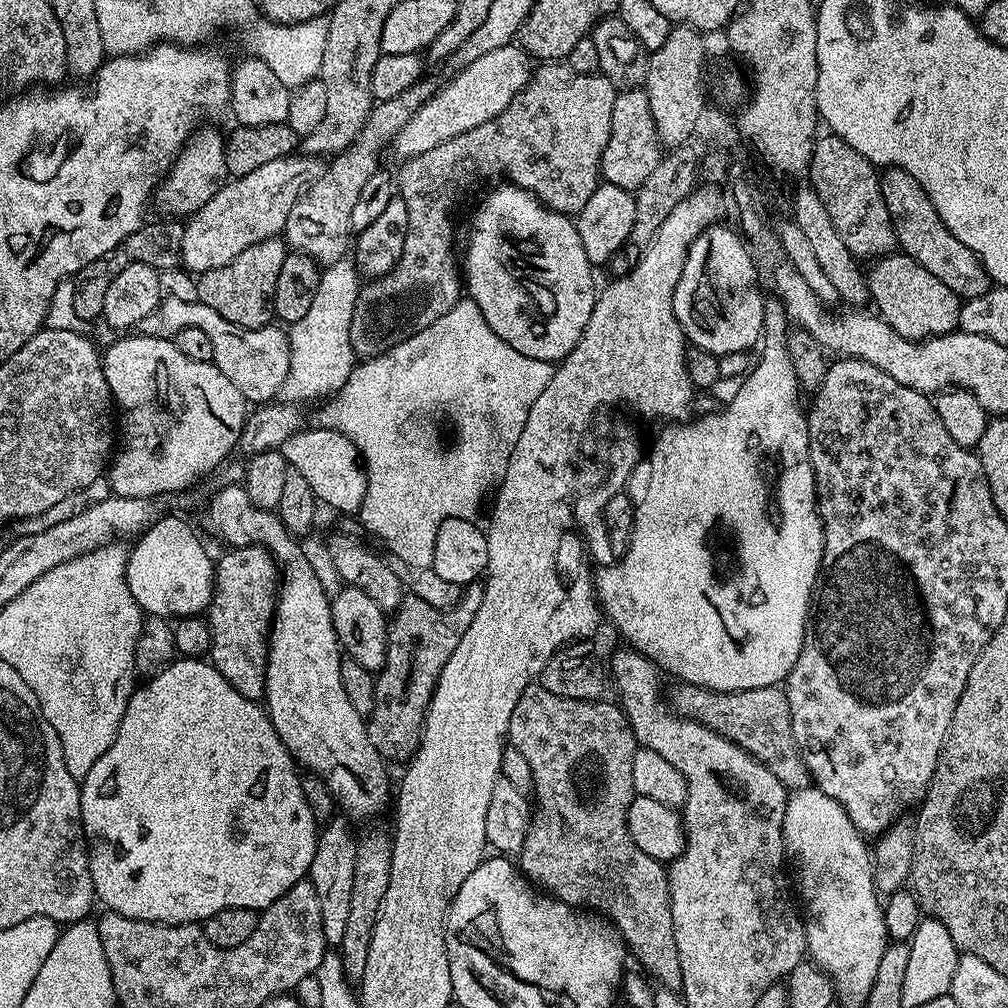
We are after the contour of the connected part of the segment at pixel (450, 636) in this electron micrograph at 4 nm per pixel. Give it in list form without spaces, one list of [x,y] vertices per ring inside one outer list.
[[[469,584],[463,592],[464,597],[457,608],[435,608],[430,601],[408,594],[400,607],[391,613],[386,662],[374,676],[376,705],[366,716],[370,742],[374,742],[374,750],[378,750],[385,761],[407,762],[420,745],[420,737],[424,734],[424,716],[436,683],[450,654],[454,654],[458,642],[462,642],[466,626],[470,626],[478,606],[482,606],[484,584]]]

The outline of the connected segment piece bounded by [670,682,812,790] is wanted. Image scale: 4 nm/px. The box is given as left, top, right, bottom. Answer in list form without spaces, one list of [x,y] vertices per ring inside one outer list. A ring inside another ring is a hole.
[[[673,683],[670,692],[670,707],[673,712],[685,716],[714,730],[722,738],[734,742],[760,760],[782,782],[785,788],[795,790],[812,784],[806,762],[794,742],[794,730],[790,722],[790,702],[783,687],[751,688],[741,692],[716,692],[712,688],[703,688],[697,684]]]

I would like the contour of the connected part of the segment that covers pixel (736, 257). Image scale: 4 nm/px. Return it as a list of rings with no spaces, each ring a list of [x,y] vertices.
[[[713,226],[705,230],[698,236],[696,241],[688,248],[686,254],[686,262],[682,266],[682,278],[678,278],[678,286],[674,290],[674,314],[678,318],[678,322],[684,331],[684,339],[691,347],[701,348],[710,354],[722,357],[728,354],[734,354],[735,351],[748,352],[752,347],[761,343],[763,334],[763,304],[766,299],[765,293],[760,293],[760,276],[756,273],[756,264],[752,261],[749,245],[746,243],[743,235],[735,227],[720,228],[721,226]]]

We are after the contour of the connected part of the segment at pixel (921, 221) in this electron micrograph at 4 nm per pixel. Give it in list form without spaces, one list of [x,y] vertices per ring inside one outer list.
[[[888,166],[880,172],[880,185],[882,198],[886,198],[886,210],[890,210],[896,231],[896,243],[903,255],[914,258],[918,266],[930,270],[930,274],[934,274],[934,278],[941,280],[945,286],[950,286],[950,290],[954,290],[961,301],[978,298],[978,294],[986,294],[993,287],[988,271],[982,266],[974,250],[970,250],[970,246],[958,242],[958,238],[950,234],[946,222],[938,218],[938,210],[934,210],[926,190],[922,190],[914,174],[910,174],[905,168]]]

